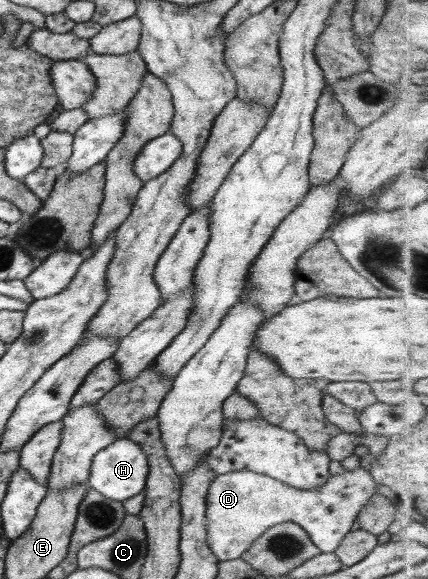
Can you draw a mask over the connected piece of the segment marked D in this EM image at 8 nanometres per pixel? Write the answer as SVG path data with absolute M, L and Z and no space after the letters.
M357 467L330 475L315 489L288 486L271 476L250 470L232 471L214 477L206 501L209 523L207 543L219 562L240 559L250 545L275 524L293 522L300 525L321 552L333 553L340 541L352 530L358 513L382 489L372 478L369 467Z

